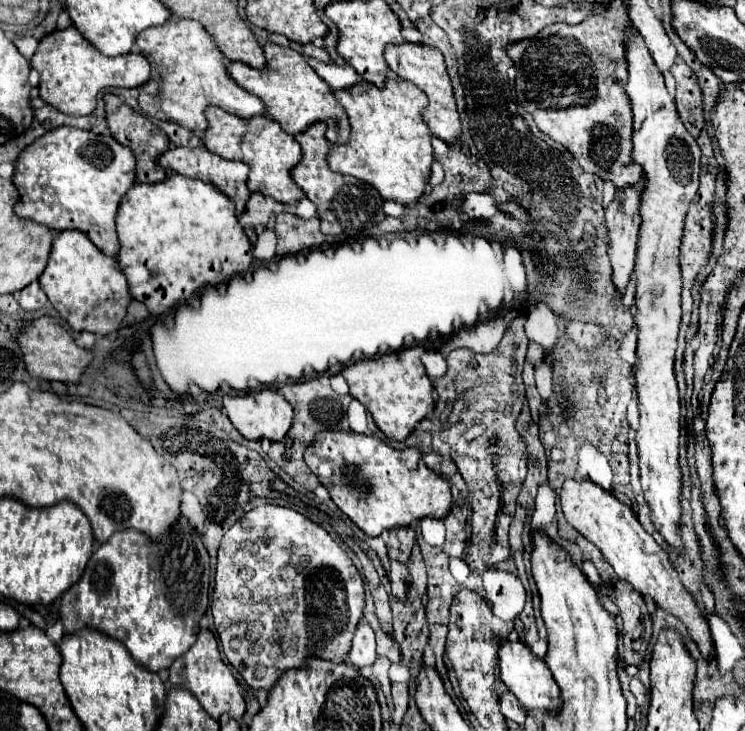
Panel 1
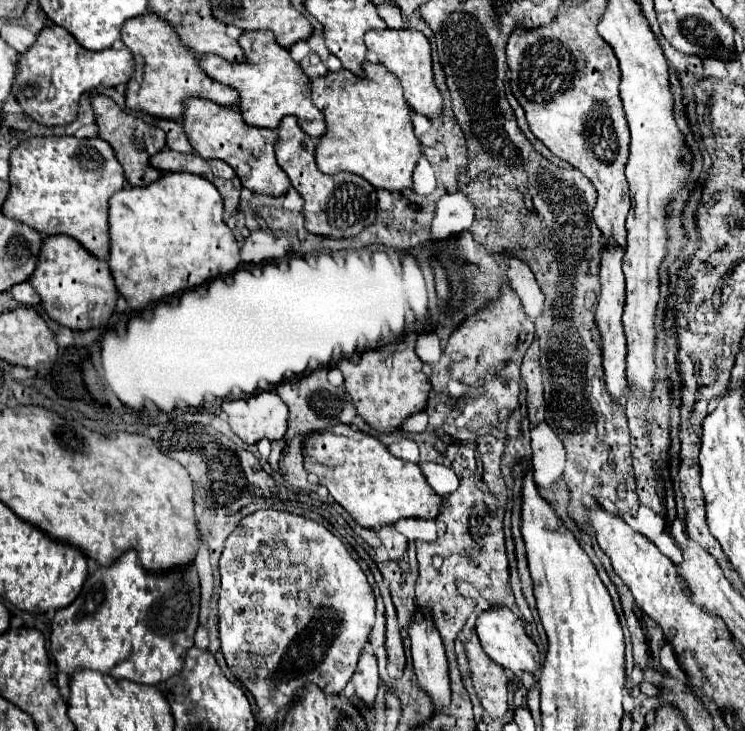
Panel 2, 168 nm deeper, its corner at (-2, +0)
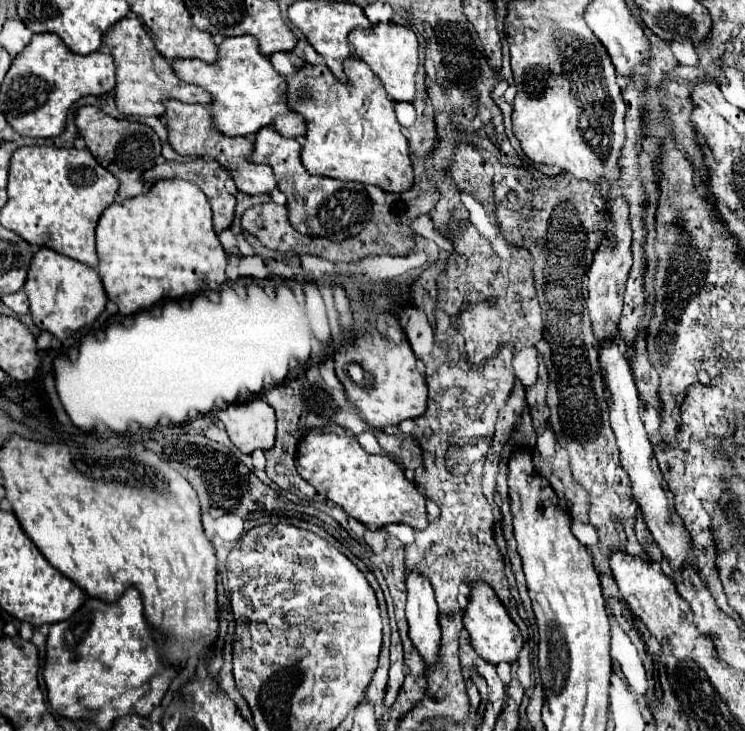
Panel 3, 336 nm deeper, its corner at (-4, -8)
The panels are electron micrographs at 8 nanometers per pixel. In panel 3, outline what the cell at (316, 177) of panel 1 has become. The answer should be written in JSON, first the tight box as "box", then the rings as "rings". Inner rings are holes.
{"box":[251,126,373,242],"rings":[[[265,126],[255,134],[255,150],[251,162],[269,164],[277,176],[279,190],[287,196],[289,222],[291,226],[305,236],[319,236],[333,242],[343,242],[359,234],[373,216],[373,202],[359,182],[343,182],[331,178],[317,178],[305,170],[301,164],[301,144],[299,140],[281,136],[273,126]]]}

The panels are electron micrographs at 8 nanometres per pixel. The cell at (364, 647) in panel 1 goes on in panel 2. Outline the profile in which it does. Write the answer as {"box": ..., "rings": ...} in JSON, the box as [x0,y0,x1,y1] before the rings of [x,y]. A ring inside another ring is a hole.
{"box":[353,646,379,708],"rings":[[[367,646],[359,658],[359,666],[353,674],[353,684],[355,684],[355,696],[365,702],[365,706],[373,708],[375,694],[379,690],[379,674],[377,674],[377,662]]]}

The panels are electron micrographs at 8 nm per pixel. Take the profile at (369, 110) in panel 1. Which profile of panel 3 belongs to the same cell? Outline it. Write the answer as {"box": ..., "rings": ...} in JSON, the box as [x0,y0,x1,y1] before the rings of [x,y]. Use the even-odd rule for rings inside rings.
{"box":[287,58,413,192],"rings":[[[357,58],[345,60],[347,84],[339,82],[327,66],[309,66],[305,64],[297,70],[295,76],[287,76],[287,106],[293,112],[299,112],[307,120],[307,134],[303,138],[301,162],[315,176],[327,176],[335,180],[353,180],[361,184],[373,184],[385,192],[405,192],[413,186],[413,166],[409,156],[409,140],[403,134],[403,128],[395,116],[395,104],[389,98],[387,90],[379,76],[371,70],[369,64]]]}

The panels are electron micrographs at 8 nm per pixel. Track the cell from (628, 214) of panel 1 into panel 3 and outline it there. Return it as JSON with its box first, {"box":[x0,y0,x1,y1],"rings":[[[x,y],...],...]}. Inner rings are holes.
{"box":[599,338,701,582],"rings":[[[605,338],[601,342],[599,348],[599,364],[601,364],[601,374],[603,374],[603,382],[605,382],[605,390],[609,394],[609,410],[611,410],[611,428],[617,436],[617,446],[621,450],[621,464],[625,468],[625,472],[631,478],[633,484],[633,494],[645,514],[647,526],[655,538],[655,542],[659,544],[663,556],[669,560],[671,564],[671,578],[675,582],[683,582],[683,570],[685,568],[693,568],[695,572],[701,572],[697,566],[697,556],[695,556],[695,548],[693,542],[689,540],[691,536],[687,534],[681,518],[675,514],[673,508],[673,494],[667,486],[667,482],[661,476],[661,470],[657,466],[657,458],[653,454],[653,444],[647,438],[647,430],[641,422],[641,398],[633,380],[633,372],[629,366],[629,358],[627,354],[623,354],[619,350],[619,344],[613,338]]]}

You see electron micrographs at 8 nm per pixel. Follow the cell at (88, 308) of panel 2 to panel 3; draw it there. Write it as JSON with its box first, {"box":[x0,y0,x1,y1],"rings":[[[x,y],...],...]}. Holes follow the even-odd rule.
{"box":[23,248,107,340],"rings":[[[39,248],[35,252],[23,290],[29,296],[35,324],[59,340],[73,336],[85,326],[91,326],[107,306],[107,294],[99,272],[49,248]]]}

